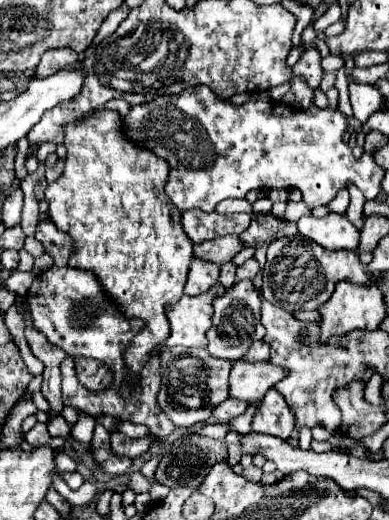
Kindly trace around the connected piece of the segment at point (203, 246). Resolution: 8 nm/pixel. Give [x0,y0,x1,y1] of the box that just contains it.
[194,237,242,265]

